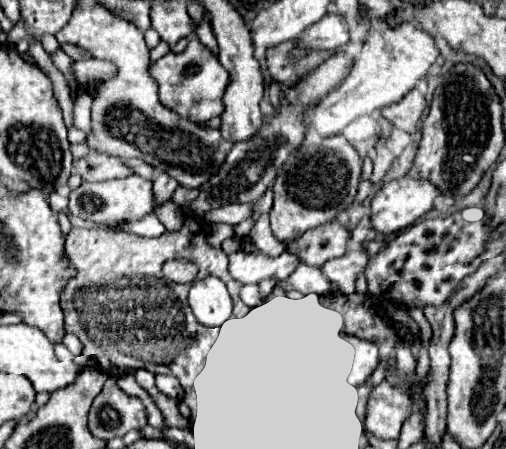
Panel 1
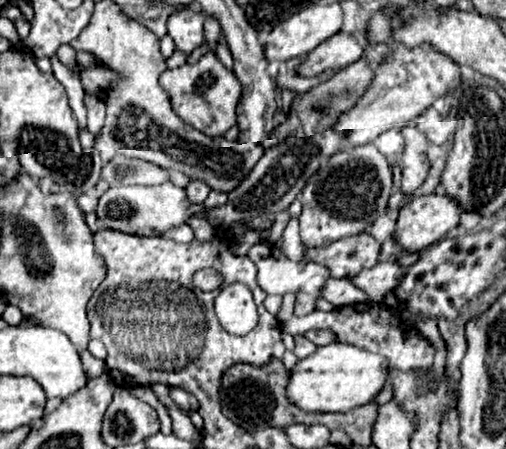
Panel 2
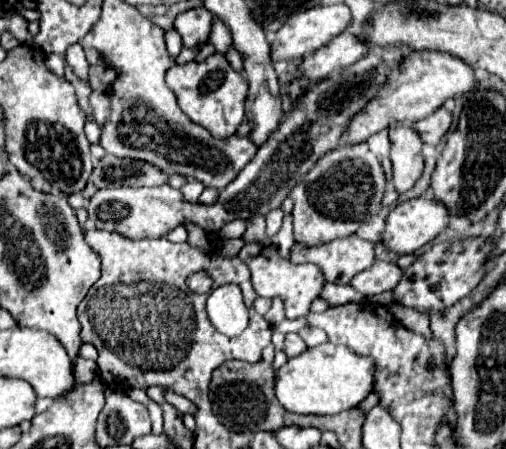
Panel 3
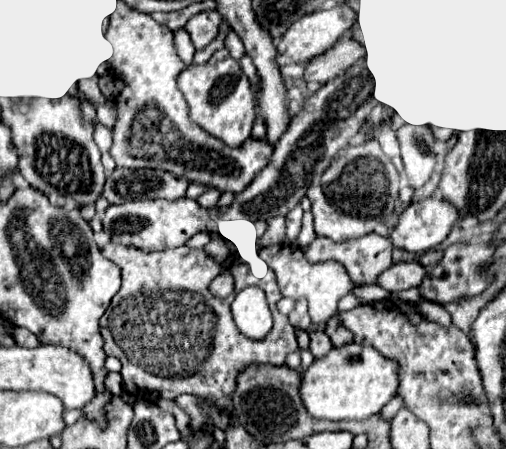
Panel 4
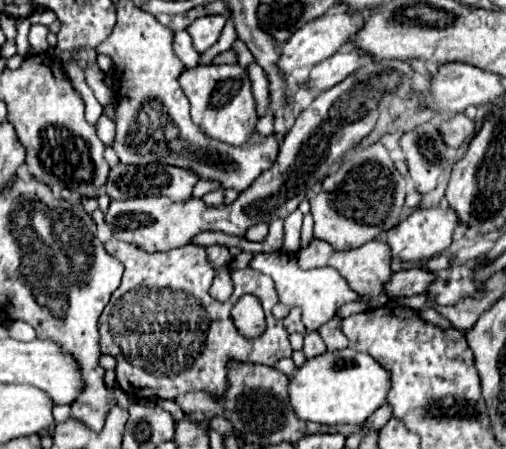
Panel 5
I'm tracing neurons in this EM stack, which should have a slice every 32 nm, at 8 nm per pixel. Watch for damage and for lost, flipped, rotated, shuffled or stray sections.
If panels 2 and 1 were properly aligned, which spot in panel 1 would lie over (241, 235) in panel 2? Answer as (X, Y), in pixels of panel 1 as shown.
(213, 226)

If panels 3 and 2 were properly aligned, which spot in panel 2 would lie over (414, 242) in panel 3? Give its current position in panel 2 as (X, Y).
(422, 241)

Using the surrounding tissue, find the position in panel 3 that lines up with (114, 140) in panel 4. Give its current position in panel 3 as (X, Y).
(102, 127)

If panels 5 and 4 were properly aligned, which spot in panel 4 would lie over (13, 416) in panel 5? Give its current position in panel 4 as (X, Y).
(23, 420)

